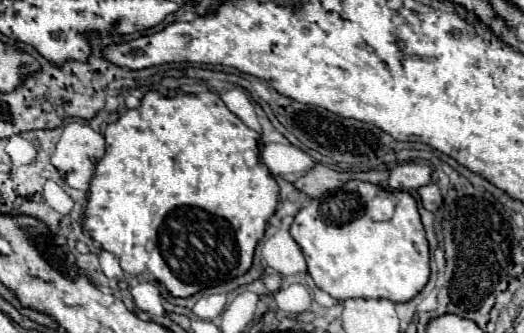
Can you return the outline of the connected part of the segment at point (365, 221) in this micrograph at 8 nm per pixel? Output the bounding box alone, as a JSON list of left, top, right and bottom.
[291,181,429,303]

